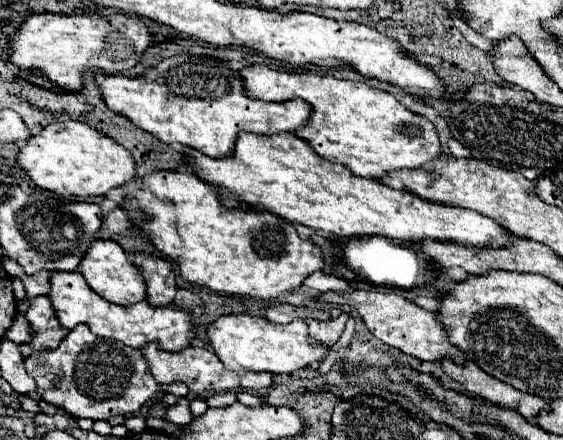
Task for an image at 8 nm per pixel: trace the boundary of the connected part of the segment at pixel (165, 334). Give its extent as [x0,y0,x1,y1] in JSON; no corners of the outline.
[48,271,194,351]

